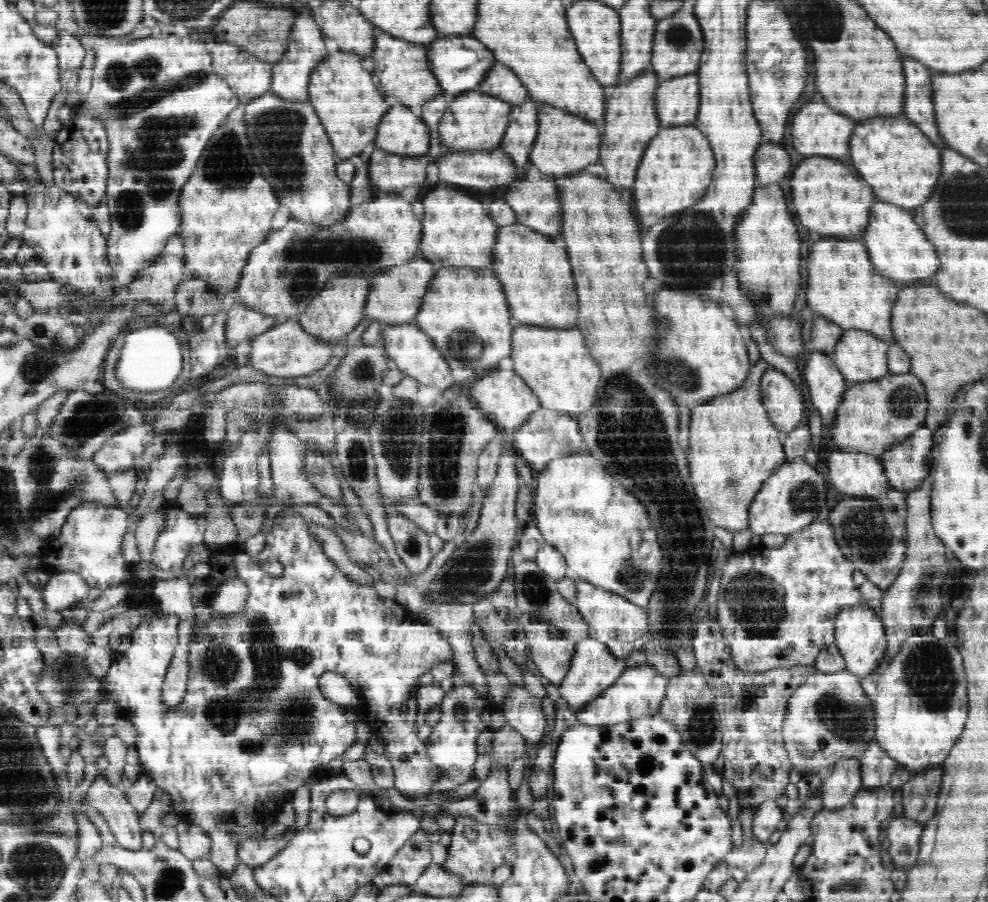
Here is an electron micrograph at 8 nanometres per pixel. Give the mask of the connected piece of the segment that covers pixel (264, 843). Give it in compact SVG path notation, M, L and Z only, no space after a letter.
M292 826L288 828L286 834L280 839L265 840L263 837L259 839L247 839L240 844L240 862L246 863L251 867L264 864L272 859L276 853L281 852L288 846L288 842L292 840L297 828Z

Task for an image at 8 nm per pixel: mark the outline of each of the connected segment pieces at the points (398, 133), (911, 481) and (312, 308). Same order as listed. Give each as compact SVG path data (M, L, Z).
M396 103L389 107L377 128L375 145L392 154L419 157L428 155L431 129L407 105Z
M926 426L915 430L903 443L888 448L879 457L886 469L892 489L911 491L932 473L934 463L934 434Z
M329 277L320 294L314 296L308 308L301 315L296 315L295 319L309 333L338 344L362 320L370 290L371 281L367 277Z

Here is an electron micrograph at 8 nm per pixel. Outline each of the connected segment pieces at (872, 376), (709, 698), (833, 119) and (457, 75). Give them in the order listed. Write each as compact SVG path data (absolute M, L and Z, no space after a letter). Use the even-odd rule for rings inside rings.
M850 329L842 333L831 357L848 384L867 383L889 373L889 346L870 331Z
M697 666L690 672L682 670L676 678L667 680L667 691L661 704L660 717L676 727L686 749L690 750L703 765L713 764L723 748L723 728L714 707L713 694L708 686L708 681Z
M808 102L796 112L792 120L792 146L804 157L831 157L841 160L850 152L850 136L856 128L856 122L834 112L826 102Z
M448 36L439 37L427 46L427 57L431 63L432 72L442 86L444 95L460 95L466 91L474 91L480 86L480 83L487 78L487 72L491 70L494 60L494 54L474 36ZM464 46L470 46L470 50L478 56L478 62L470 64L464 68Z

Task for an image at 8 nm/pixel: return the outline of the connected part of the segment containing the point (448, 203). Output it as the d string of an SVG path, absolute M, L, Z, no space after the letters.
M439 184L433 191L426 194L421 200L424 206L424 236L420 249L422 249L423 258L429 259L437 264L437 267L471 267L483 268L490 267L495 262L496 236L499 235L499 225L488 216L488 210L484 208L482 202L476 198L470 198L467 194L454 192L453 186L444 186Z

